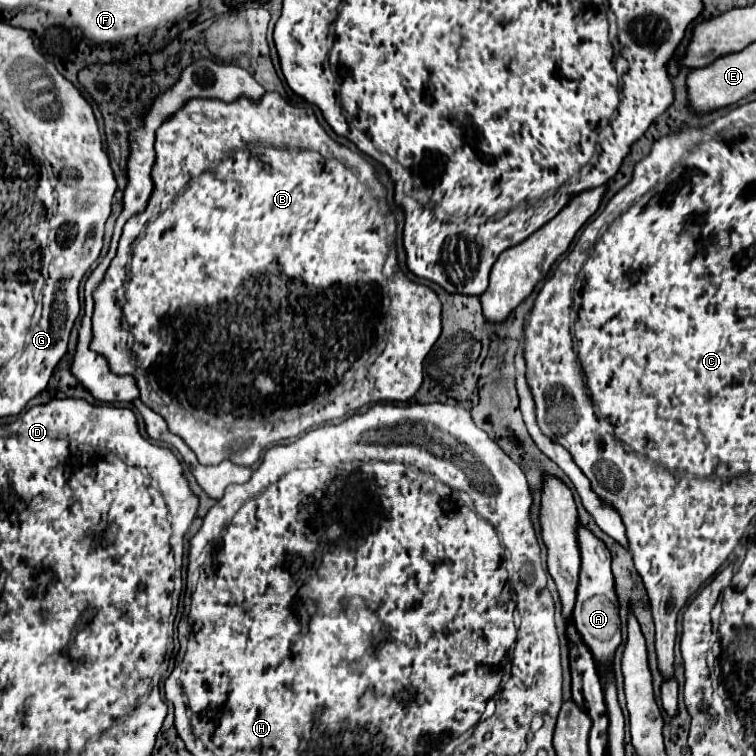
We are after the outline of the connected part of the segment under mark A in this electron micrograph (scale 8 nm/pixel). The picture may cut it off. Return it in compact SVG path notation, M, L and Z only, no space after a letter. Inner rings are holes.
M584 526L578 528L578 544L582 554L582 568L580 568L580 584L578 584L578 600L574 608L574 626L578 634L582 636L584 644L588 644L588 650L592 652L592 658L596 660L596 670L600 672L600 678L608 676L614 666L614 654L616 648L622 644L622 622L620 622L620 602L616 594L616 584L610 568L610 552L604 542L600 542L590 530Z

